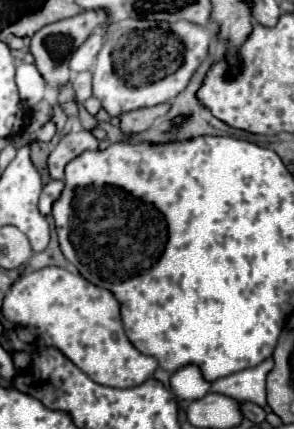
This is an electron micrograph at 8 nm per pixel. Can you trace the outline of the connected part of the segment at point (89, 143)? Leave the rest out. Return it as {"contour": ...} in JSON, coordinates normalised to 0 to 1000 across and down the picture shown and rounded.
{"contour":[[[269,303],[269,308],[235,308],[207,317],[201,336],[187,350],[167,359],[167,406],[187,420],[214,415],[214,392],[235,373],[269,364],[289,350],[330,350],[337,326],[303,308],[303,303]]]}

